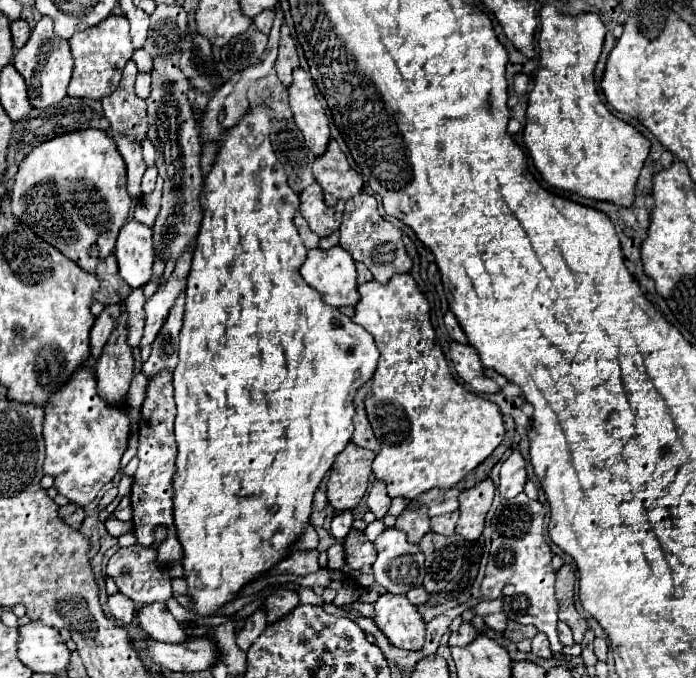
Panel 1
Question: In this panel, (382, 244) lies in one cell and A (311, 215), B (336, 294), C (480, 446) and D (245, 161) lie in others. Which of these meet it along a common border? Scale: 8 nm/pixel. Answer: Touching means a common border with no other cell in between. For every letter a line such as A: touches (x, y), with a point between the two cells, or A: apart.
A: touches (342, 215)
B: touches (348, 252)
C: touches (390, 279)
D: apart

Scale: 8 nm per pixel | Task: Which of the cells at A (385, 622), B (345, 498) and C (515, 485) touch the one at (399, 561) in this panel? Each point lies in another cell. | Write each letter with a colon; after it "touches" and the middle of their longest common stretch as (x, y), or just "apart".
A: touches (393, 593)
B: apart
C: apart

